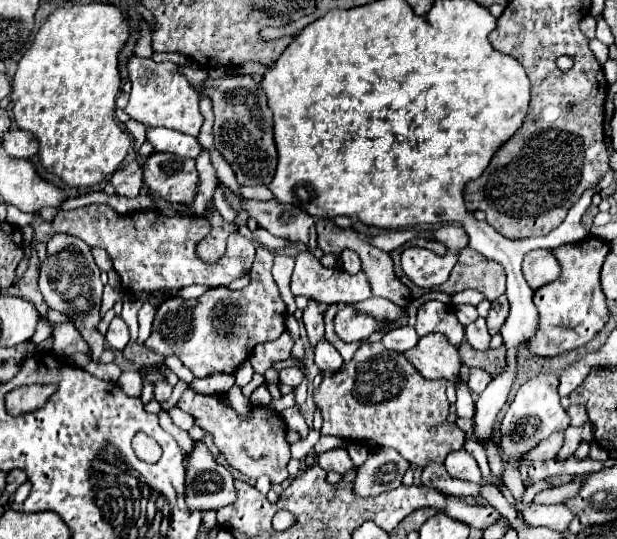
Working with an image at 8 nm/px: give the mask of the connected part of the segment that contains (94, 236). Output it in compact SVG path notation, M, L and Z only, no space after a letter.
M89 204L77 210L59 210L51 224L55 232L77 236L91 248L97 246L107 250L113 260L113 268L121 278L121 288L131 296L191 284L203 284L209 288L227 286L251 268L255 256L255 244L239 232L233 232L227 238L227 254L219 260L219 264L209 266L195 256L195 244L209 234L209 222L193 216L163 216L159 212L155 214L155 210L119 214L107 204Z

